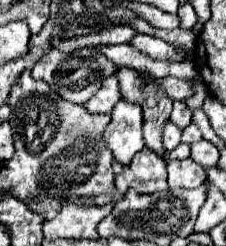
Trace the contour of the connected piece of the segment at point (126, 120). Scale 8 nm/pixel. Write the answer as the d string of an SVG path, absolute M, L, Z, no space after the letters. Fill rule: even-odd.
M120 100L110 116L112 120L104 130L106 148L112 152L114 162L128 166L134 154L144 148L142 110L136 104Z

